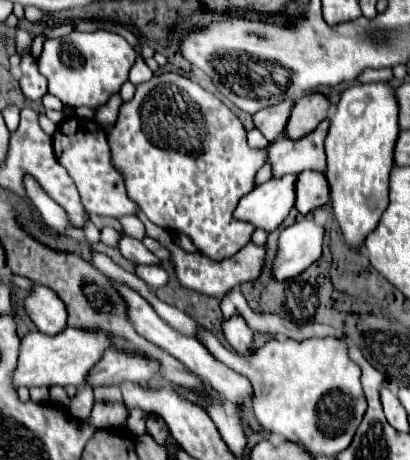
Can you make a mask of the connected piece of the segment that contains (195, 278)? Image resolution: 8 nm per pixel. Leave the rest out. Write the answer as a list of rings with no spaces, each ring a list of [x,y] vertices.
[[[137,210],[135,216],[143,222],[145,234],[147,234],[149,238],[155,238],[157,242],[161,242],[163,246],[167,246],[167,248],[171,250],[171,254],[173,254],[173,264],[175,264],[175,268],[177,268],[177,278],[179,278],[181,286],[185,286],[185,288],[197,290],[197,292],[207,294],[207,296],[217,296],[217,298],[221,298],[221,296],[225,296],[227,292],[231,292],[233,288],[237,288],[237,286],[241,286],[241,284],[245,284],[245,282],[255,282],[255,280],[261,276],[263,264],[265,264],[265,254],[267,254],[265,246],[257,246],[257,244],[249,242],[249,244],[247,244],[245,248],[241,248],[235,256],[231,256],[231,258],[227,258],[227,260],[221,260],[221,262],[213,262],[211,258],[207,258],[207,256],[203,256],[203,254],[199,254],[199,252],[189,254],[189,252],[181,250],[181,248],[173,242],[171,234],[165,232],[163,228],[155,226],[153,222],[149,222],[149,220],[145,218],[145,214],[141,214],[141,210]]]

